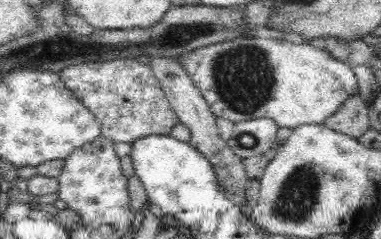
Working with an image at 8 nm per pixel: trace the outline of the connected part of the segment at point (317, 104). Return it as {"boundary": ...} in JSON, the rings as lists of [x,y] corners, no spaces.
{"boundary":[[[237,37],[199,46],[191,50],[186,57],[177,57],[177,61],[195,83],[217,119],[227,119],[235,124],[267,117],[273,119],[278,128],[290,129],[305,124],[323,125],[326,118],[329,118],[351,94],[359,90],[354,70],[351,65],[333,58],[332,54],[315,43],[293,44],[281,40]]]}

